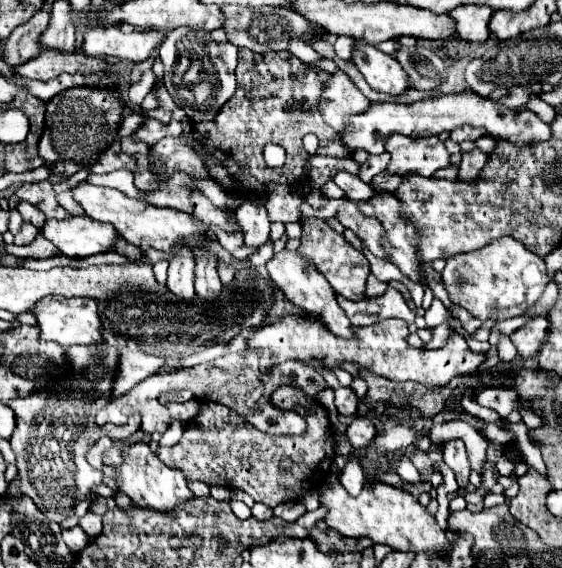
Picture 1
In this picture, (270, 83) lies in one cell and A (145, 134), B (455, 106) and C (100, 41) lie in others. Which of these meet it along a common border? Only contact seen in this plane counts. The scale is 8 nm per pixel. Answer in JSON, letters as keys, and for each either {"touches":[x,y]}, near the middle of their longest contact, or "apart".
{"A":{"touches":[159,141]},"B":{"touches":[342,143]},"C":"apart"}

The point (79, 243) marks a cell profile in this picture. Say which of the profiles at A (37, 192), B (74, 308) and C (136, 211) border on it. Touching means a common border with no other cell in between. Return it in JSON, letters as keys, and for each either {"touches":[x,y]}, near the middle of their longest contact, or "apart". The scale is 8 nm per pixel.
{"A":{"touches":[57,218]},"B":"apart","C":{"touches":[103,221]}}

